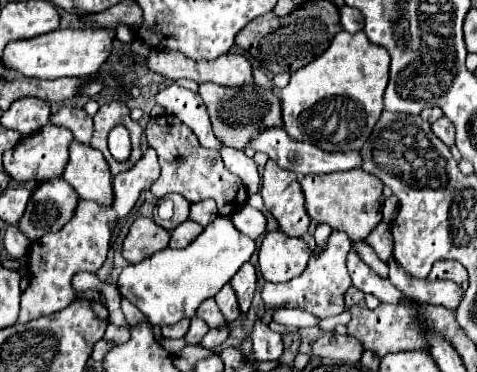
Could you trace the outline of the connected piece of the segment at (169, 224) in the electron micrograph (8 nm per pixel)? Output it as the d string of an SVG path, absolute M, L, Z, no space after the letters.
M169 195L171 199L173 199L173 203L175 203L175 215L169 219L169 221L155 221L157 225L161 225L161 227L165 227L167 231L171 231L173 227L177 227L179 223L183 223L187 217L189 217L189 207L191 207L191 203L185 199L185 197L181 197L181 195Z

